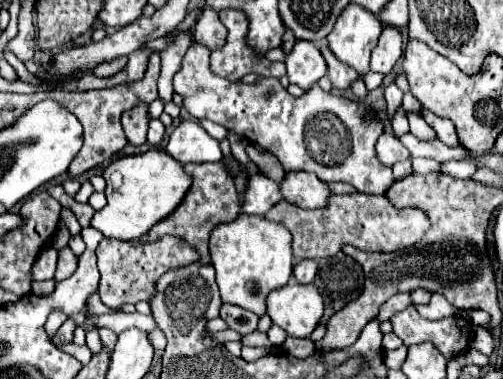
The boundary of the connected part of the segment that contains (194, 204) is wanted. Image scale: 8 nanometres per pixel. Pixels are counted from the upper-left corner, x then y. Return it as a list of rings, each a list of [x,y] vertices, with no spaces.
[[[222,161],[220,163],[188,163],[188,165],[184,165],[184,169],[194,179],[192,191],[188,191],[188,195],[184,197],[184,203],[180,203],[176,213],[172,213],[168,219],[164,219],[164,223],[156,225],[140,241],[148,243],[148,241],[160,239],[160,235],[180,235],[180,239],[188,239],[188,243],[192,243],[194,247],[200,247],[202,263],[210,263],[210,253],[208,253],[210,233],[216,225],[230,223],[240,215],[240,199],[236,195],[232,175],[228,173],[228,169]]]

